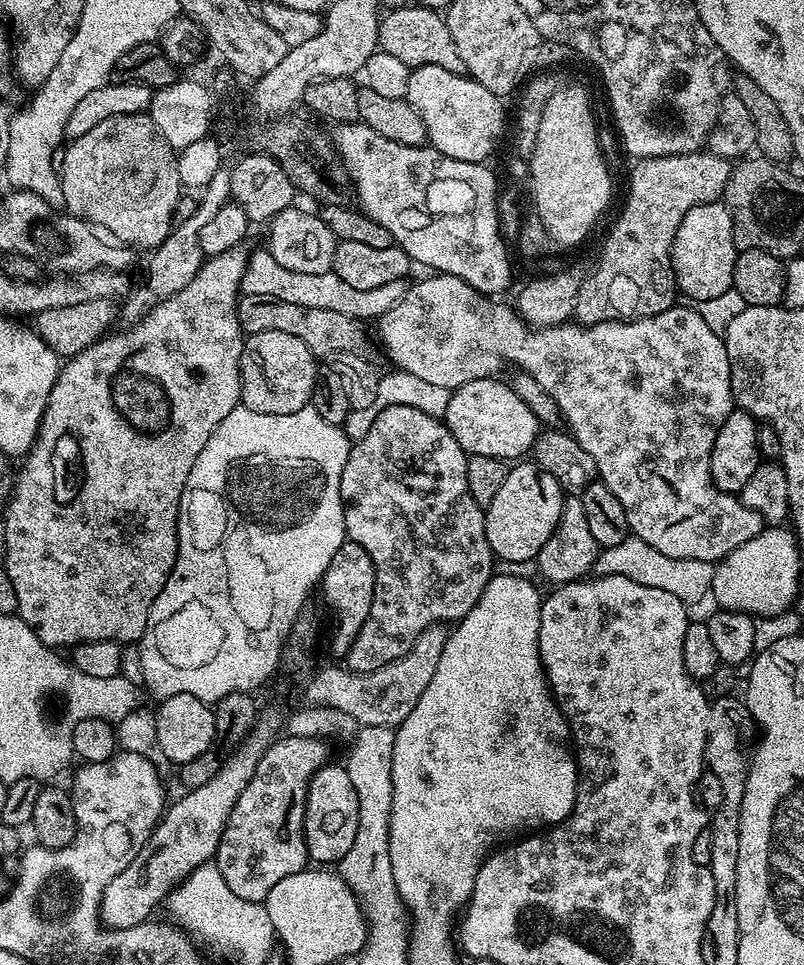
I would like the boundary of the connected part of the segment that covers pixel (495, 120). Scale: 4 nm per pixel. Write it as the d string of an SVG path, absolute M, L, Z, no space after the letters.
M429 64L421 68L413 68L410 74L410 90L406 99L425 123L427 143L450 158L475 164L487 161L489 159L487 156L496 148L496 139L504 132L504 108L500 105L503 104L501 97L490 94L486 86L482 86L467 74L459 76L450 70L442 70L442 66Z

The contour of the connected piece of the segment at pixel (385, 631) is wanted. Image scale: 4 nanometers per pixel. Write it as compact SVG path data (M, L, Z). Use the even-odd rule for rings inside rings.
M392 404L386 410L376 412L372 417L370 430L366 430L366 438L355 441L349 447L346 466L342 466L342 482L340 483L340 497L344 503L344 530L347 539L358 542L366 554L370 554L370 562L374 562L376 581L374 582L374 602L370 602L370 614L366 614L366 622L362 622L362 630L358 630L358 638L350 646L346 657L347 667L354 672L373 672L390 662L400 660L410 646L414 646L414 638L426 630L426 626L437 622L459 622L482 598L482 590L492 581L494 575L494 557L490 550L490 542L486 542L486 526L484 525L485 509L474 498L468 489L466 470L468 469L468 453L454 442L454 434L444 424L443 419L430 414L422 414L422 410L414 410L414 406Z

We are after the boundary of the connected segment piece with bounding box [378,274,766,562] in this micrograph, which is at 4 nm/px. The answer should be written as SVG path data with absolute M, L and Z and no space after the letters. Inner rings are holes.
M428 274L425 280L413 283L409 287L406 298L394 306L385 316L381 316L378 321L380 327L380 340L384 343L384 352L393 360L395 367L401 372L409 372L418 378L423 378L433 386L442 386L449 390L461 388L466 382L481 380L487 376L495 377L500 368L500 360L509 360L513 369L530 374L530 378L536 379L558 402L560 413L564 416L564 423L567 431L572 433L572 437L594 458L596 475L606 486L610 486L610 491L622 502L622 510L626 510L626 522L631 535L637 536L646 546L654 546L654 550L659 550L666 554L666 558L690 558L691 560L711 560L718 562L726 554L730 554L742 542L750 542L759 532L764 531L766 525L764 520L754 510L747 508L741 502L739 495L731 492L723 492L714 486L712 481L712 471L710 470L710 454L714 450L714 438L718 438L718 430L722 422L734 410L732 399L732 387L730 386L730 362L726 354L726 346L721 333L716 332L695 312L692 308L680 308L673 306L662 310L662 314L654 314L650 318L641 320L615 320L614 322L598 322L597 324L578 324L575 322L565 322L556 324L553 328L535 329L520 316L515 307L504 304L495 304L495 299L489 298L476 289L471 288L468 283L457 276L447 274Z

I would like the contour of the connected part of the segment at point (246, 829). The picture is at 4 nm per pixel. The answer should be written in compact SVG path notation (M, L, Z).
M285 735L262 754L262 762L258 762L254 778L250 778L246 790L242 790L242 796L238 802L234 802L234 810L230 810L228 825L218 842L214 857L217 870L222 878L226 878L226 886L230 886L238 898L246 898L255 904L261 903L270 894L270 890L274 890L275 884L282 882L282 878L290 878L290 874L298 874L309 867L304 837L306 794L314 774L329 763L328 746L323 740Z

